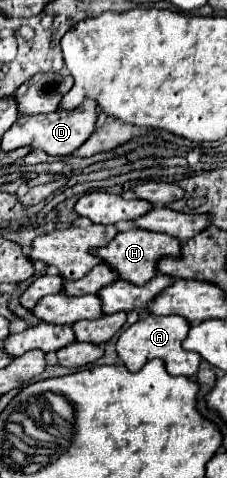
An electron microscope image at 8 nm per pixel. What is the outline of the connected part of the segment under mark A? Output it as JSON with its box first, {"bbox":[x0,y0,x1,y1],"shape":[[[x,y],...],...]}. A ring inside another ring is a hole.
{"bbox":[117,316,201,376],"shape":[[[147,316],[145,320],[135,322],[129,326],[117,340],[117,356],[123,362],[123,366],[131,372],[141,370],[149,360],[159,358],[165,362],[165,368],[171,376],[193,376],[199,368],[201,356],[195,352],[187,352],[181,348],[181,342],[185,340],[189,332],[189,322],[181,316]]]}

